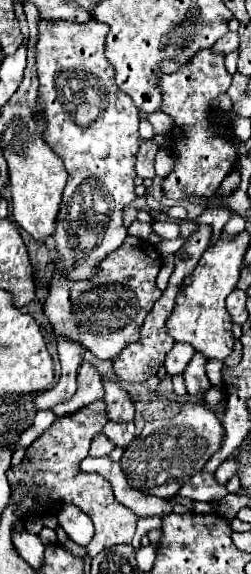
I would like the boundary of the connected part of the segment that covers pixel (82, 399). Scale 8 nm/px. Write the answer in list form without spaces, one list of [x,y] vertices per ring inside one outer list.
[[[81,362],[77,372],[77,392],[71,396],[71,400],[55,406],[53,412],[57,416],[65,416],[101,398],[103,398],[103,384],[101,384],[101,376],[97,368],[91,362]]]

